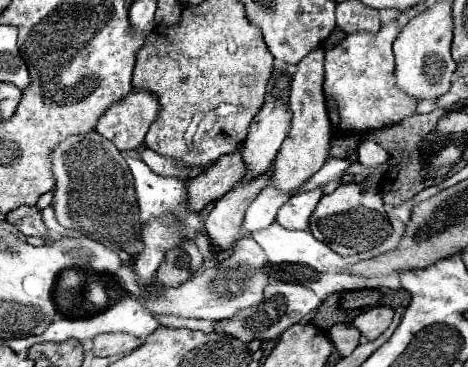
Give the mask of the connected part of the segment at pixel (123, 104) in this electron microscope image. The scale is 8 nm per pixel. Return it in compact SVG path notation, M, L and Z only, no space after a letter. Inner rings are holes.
M132 89L126 97L112 103L98 119L96 131L112 141L118 151L138 149L146 131L156 121L160 103L148 89Z

